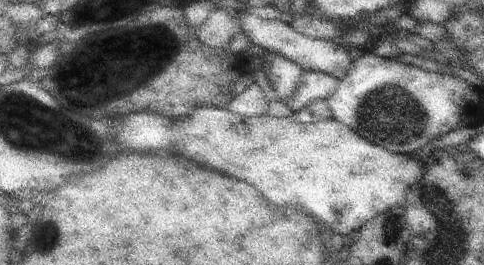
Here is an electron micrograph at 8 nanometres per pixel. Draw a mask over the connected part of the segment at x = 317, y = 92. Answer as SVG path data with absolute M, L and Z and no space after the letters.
M304 71L298 90L286 104L293 112L298 112L302 108L308 110L308 105L312 104L314 100L330 98L336 92L338 83L339 80L331 74L322 71Z

